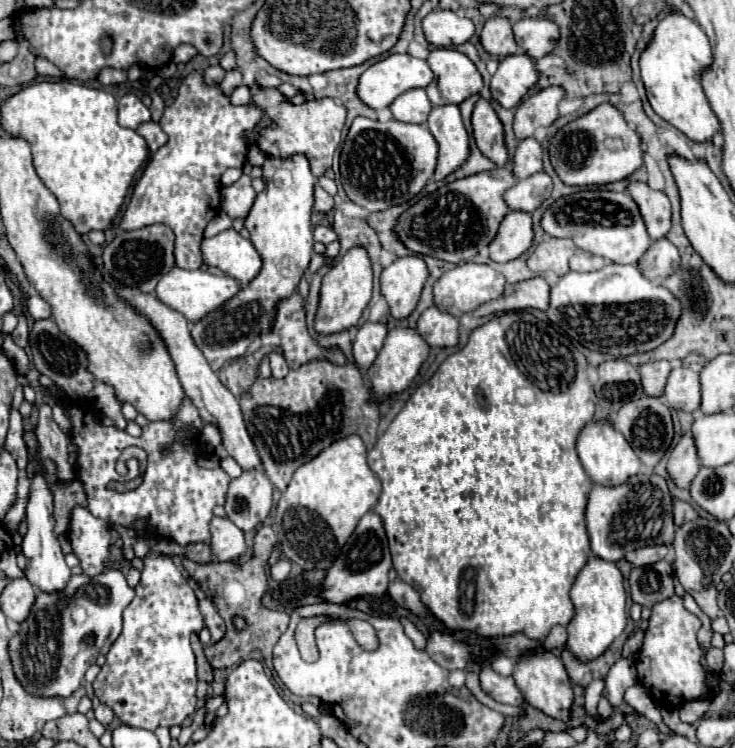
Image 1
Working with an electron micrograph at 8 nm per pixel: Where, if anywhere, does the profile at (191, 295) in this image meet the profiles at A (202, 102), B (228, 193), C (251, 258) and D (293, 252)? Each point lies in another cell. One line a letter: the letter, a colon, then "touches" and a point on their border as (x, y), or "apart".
A: touches (188, 269)
B: apart
C: touches (231, 277)
D: touches (217, 307)

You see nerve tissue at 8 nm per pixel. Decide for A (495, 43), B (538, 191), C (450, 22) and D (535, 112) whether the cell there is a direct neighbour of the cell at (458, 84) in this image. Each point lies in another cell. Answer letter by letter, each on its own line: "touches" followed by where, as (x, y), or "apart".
A: apart
B: apart
C: touches (443, 47)
D: apart

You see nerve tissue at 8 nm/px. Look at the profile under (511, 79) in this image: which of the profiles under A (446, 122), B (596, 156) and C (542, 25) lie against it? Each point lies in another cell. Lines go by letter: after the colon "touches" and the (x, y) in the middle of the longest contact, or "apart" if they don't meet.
A: apart
B: apart
C: touches (527, 55)

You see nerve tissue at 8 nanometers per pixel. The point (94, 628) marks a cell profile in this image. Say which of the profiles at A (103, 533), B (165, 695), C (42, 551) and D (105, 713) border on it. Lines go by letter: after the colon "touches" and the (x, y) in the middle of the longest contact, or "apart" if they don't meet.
A: touches (93, 575)
B: touches (122, 619)
C: touches (55, 591)
D: apart

